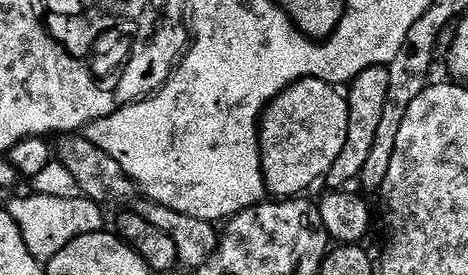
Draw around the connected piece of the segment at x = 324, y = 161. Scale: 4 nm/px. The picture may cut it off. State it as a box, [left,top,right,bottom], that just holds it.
[260,77,350,199]

